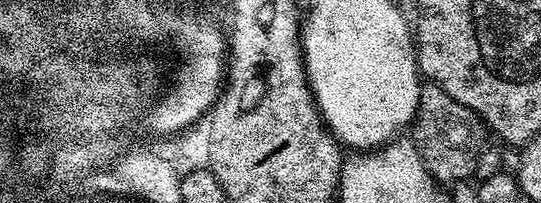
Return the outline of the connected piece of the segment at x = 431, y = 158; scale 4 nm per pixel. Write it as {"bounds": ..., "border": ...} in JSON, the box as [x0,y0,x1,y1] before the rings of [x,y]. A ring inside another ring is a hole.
{"bounds":[411,82,487,186],"border":[[[429,82],[422,87],[411,125],[411,139],[434,180],[442,185],[448,184],[445,186],[456,181],[468,181],[473,176],[479,154],[487,147],[485,136],[484,120],[463,106],[463,102],[455,102],[455,98],[438,84]]]}

